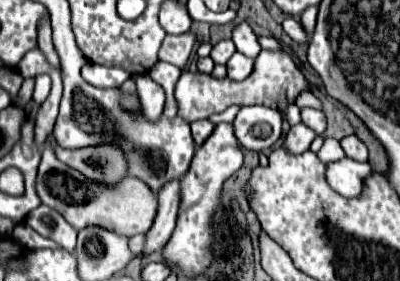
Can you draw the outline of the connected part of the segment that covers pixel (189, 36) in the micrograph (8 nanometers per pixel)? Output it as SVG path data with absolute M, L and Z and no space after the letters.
M191 31L177 35L177 37L167 35L159 49L159 61L167 61L177 67L185 67L193 45L195 45L195 33L191 33Z

